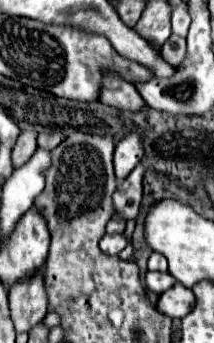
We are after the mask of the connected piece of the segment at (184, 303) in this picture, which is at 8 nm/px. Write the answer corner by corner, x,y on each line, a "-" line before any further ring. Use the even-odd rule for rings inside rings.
176,283
172,289
168,289
164,295
158,299
158,311
172,317
172,319
182,319
192,311
192,305
196,303
196,297
192,289
186,289
184,285

